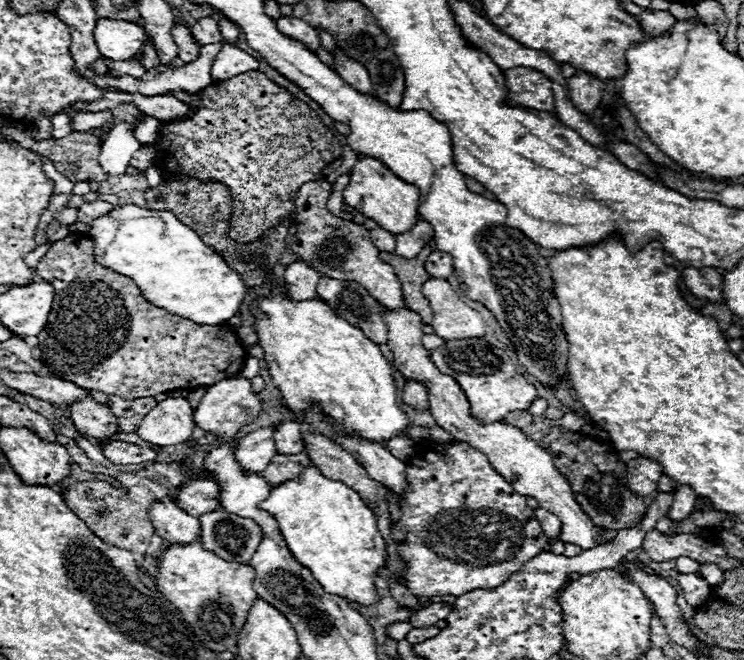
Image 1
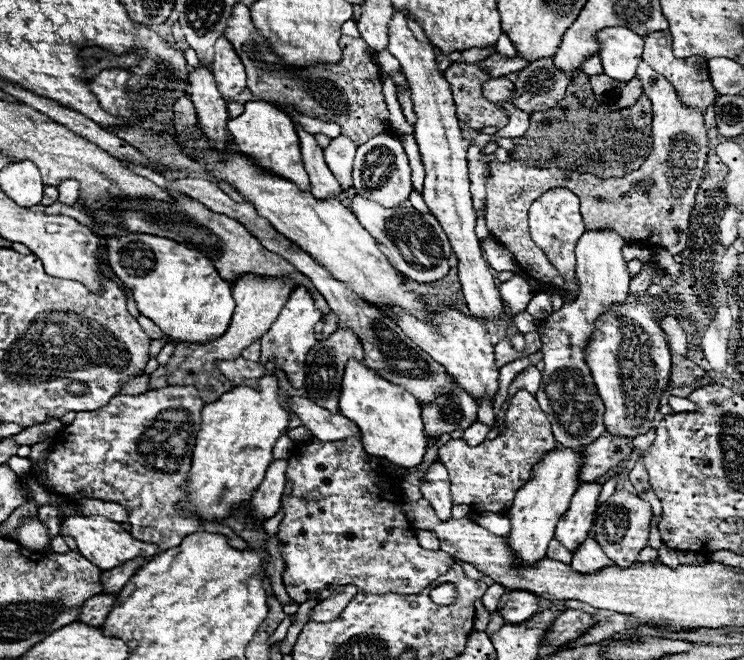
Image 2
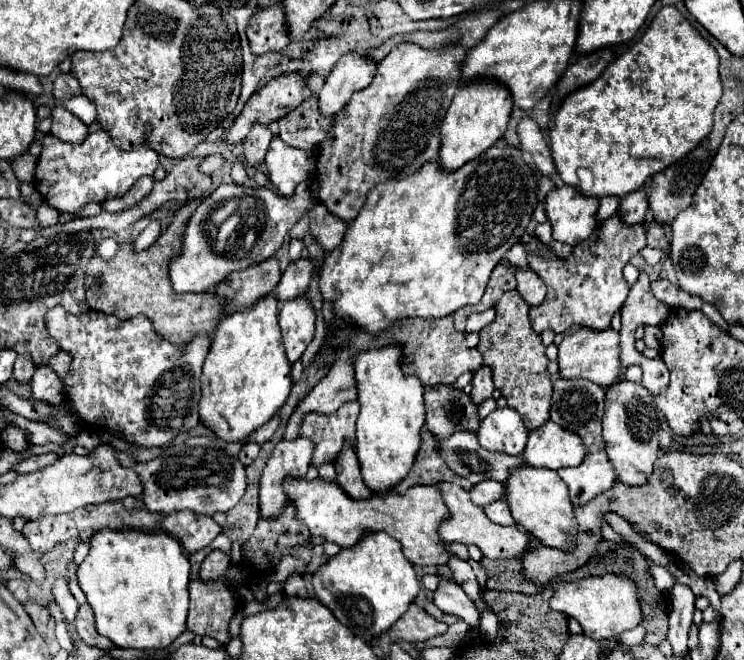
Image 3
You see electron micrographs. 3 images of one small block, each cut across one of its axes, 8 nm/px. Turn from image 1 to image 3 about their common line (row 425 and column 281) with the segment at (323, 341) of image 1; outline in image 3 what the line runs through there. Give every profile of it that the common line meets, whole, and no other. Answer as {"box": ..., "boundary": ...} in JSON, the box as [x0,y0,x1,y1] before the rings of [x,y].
{"box":[200,294,292,442],"boundary":[[[274,294],[262,296],[250,308],[242,312],[228,314],[220,318],[218,328],[212,338],[210,352],[204,360],[202,368],[202,398],[200,398],[200,418],[218,438],[226,442],[240,442],[250,432],[266,424],[288,400],[292,390],[292,376],[290,376],[290,362],[284,358],[284,344],[278,326],[278,300]]]}

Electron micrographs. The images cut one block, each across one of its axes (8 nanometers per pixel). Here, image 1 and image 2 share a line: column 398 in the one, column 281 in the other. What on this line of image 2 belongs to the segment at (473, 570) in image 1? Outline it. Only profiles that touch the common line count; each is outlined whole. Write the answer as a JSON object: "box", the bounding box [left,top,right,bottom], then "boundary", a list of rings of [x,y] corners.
{"box":[276,434,454,604],"boundary":[[[450,434],[440,436],[440,440],[426,450],[420,472],[404,472],[400,478],[388,476],[380,466],[378,458],[364,452],[362,442],[356,436],[348,436],[346,440],[336,440],[336,442],[320,442],[312,438],[308,444],[300,446],[296,454],[288,458],[286,480],[292,482],[292,492],[282,502],[284,518],[280,522],[276,538],[280,540],[282,558],[286,564],[282,580],[288,596],[294,602],[302,604],[306,600],[324,600],[334,592],[334,588],[346,584],[356,584],[362,592],[368,594],[388,594],[388,592],[418,594],[430,582],[434,582],[438,576],[450,570],[454,558],[442,550],[422,548],[416,540],[412,526],[406,522],[400,504],[392,500],[392,496],[400,496],[402,482],[412,482],[412,484],[422,482],[424,472],[428,472],[432,462],[438,460],[438,448],[444,446],[450,439]]]}

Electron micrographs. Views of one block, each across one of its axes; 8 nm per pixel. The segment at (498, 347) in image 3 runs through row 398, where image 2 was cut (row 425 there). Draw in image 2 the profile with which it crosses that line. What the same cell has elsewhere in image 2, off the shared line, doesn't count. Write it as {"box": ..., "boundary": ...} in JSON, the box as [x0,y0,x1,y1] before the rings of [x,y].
{"box":[438,390,556,514],"boundary":[[[520,390],[510,400],[510,408],[506,410],[506,432],[502,436],[472,448],[460,438],[448,440],[438,450],[438,458],[450,474],[454,504],[466,504],[474,512],[506,514],[518,488],[532,480],[532,468],[556,446],[550,422],[540,410],[534,394]]]}

